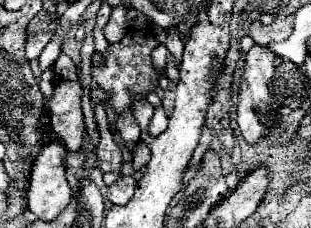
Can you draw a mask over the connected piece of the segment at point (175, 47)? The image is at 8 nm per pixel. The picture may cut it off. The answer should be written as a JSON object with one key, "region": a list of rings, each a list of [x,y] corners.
{"region":[[[170,27],[168,29],[168,37],[166,37],[166,43],[164,43],[166,47],[168,47],[168,51],[176,57],[176,65],[180,65],[180,57],[182,57],[182,49],[184,49],[184,43],[182,43],[182,39],[180,39],[180,35]]]}

